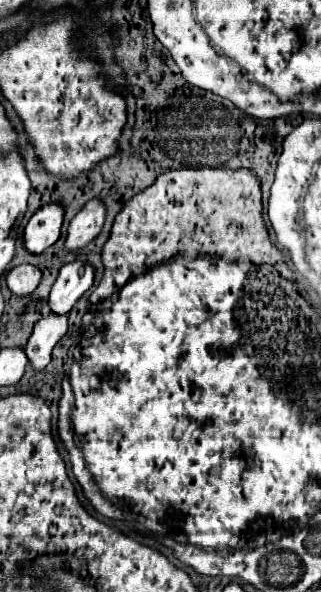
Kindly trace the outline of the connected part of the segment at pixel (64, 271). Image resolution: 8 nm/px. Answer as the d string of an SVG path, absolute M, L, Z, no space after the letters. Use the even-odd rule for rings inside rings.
M82 261L66 263L60 269L60 275L50 291L48 305L50 311L56 315L68 315L76 301L84 295L84 291L94 281L94 269L90 265L84 265Z

